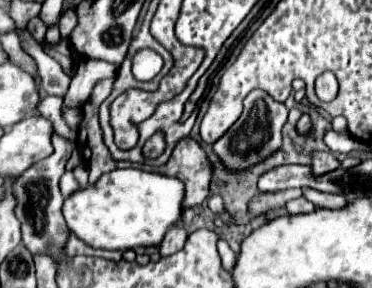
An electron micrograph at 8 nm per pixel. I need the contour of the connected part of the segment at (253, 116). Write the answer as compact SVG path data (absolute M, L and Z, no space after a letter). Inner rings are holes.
M256 88L244 98L244 112L236 120L236 124L218 142L214 142L214 152L228 168L234 170L248 168L280 148L282 126L286 124L286 118L288 118L288 108L282 102L276 102L268 92Z

